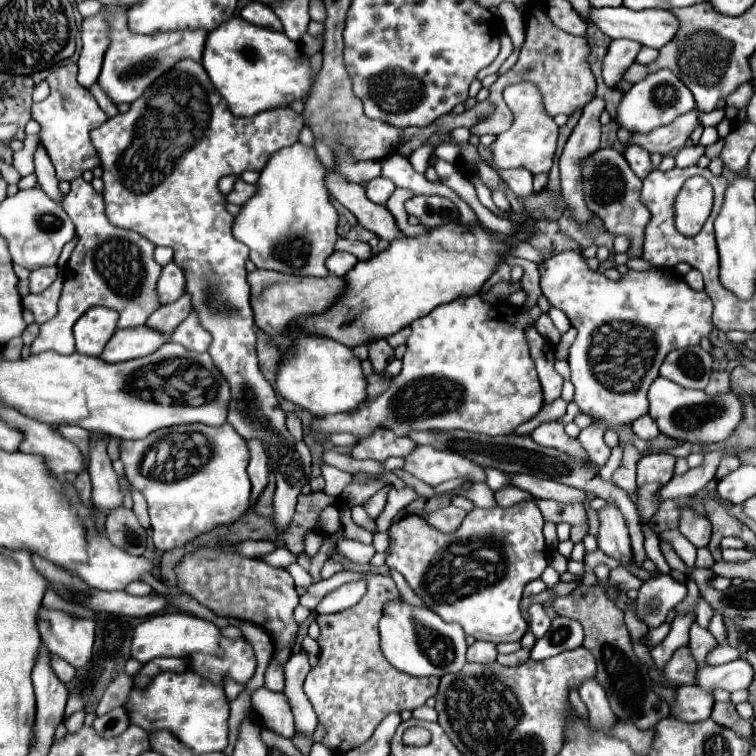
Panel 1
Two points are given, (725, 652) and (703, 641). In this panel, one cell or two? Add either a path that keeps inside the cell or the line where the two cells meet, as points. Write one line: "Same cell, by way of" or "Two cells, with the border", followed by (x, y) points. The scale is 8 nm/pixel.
Two cells, with the border (709, 666), (709, 663), (706, 661), (708, 653), (710, 653), (715, 648), (715, 645), (717, 645)

